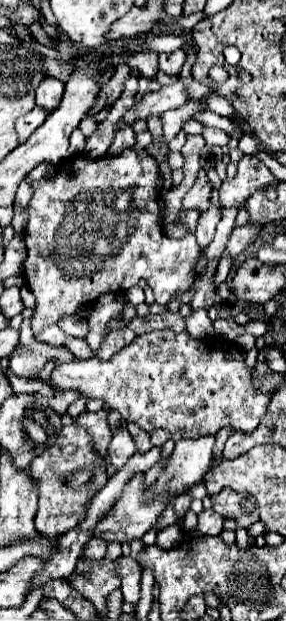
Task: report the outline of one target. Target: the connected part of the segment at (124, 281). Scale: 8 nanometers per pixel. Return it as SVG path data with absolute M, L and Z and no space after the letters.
M124 149L120 155L106 153L100 159L86 155L66 159L56 167L54 177L38 181L32 201L28 203L28 225L24 229L24 243L28 249L24 275L36 297L36 311L32 317L34 333L56 325L66 315L78 313L80 307L94 303L108 291L126 291L134 287L140 279L148 281L158 305L166 305L170 295L182 295L192 285L194 257L198 257L200 247L192 232L181 239L170 239L162 233L158 179L158 163L148 151Z

